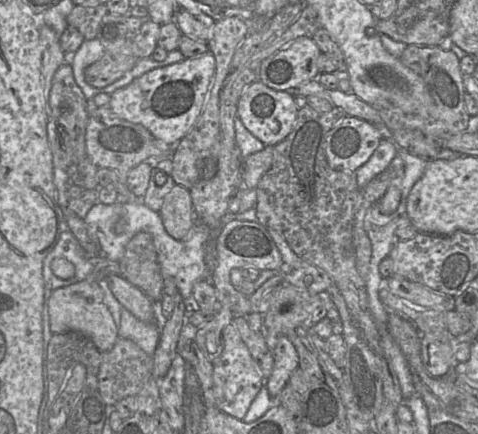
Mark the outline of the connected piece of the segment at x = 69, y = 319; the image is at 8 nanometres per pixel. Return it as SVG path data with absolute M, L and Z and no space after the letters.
M82 281L57 288L48 293L46 308L50 330L54 333L69 331L87 336L100 352L110 350L119 339L118 327L109 308L104 302L104 293L98 282Z

